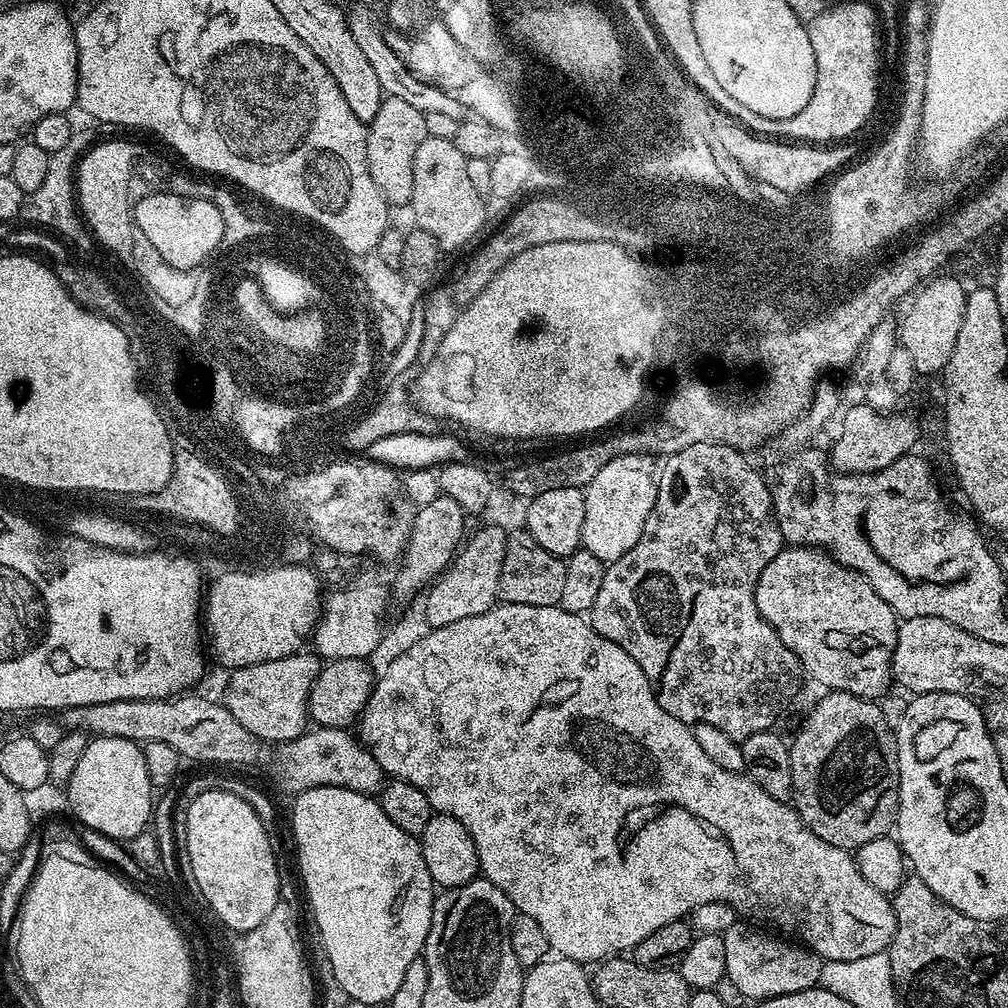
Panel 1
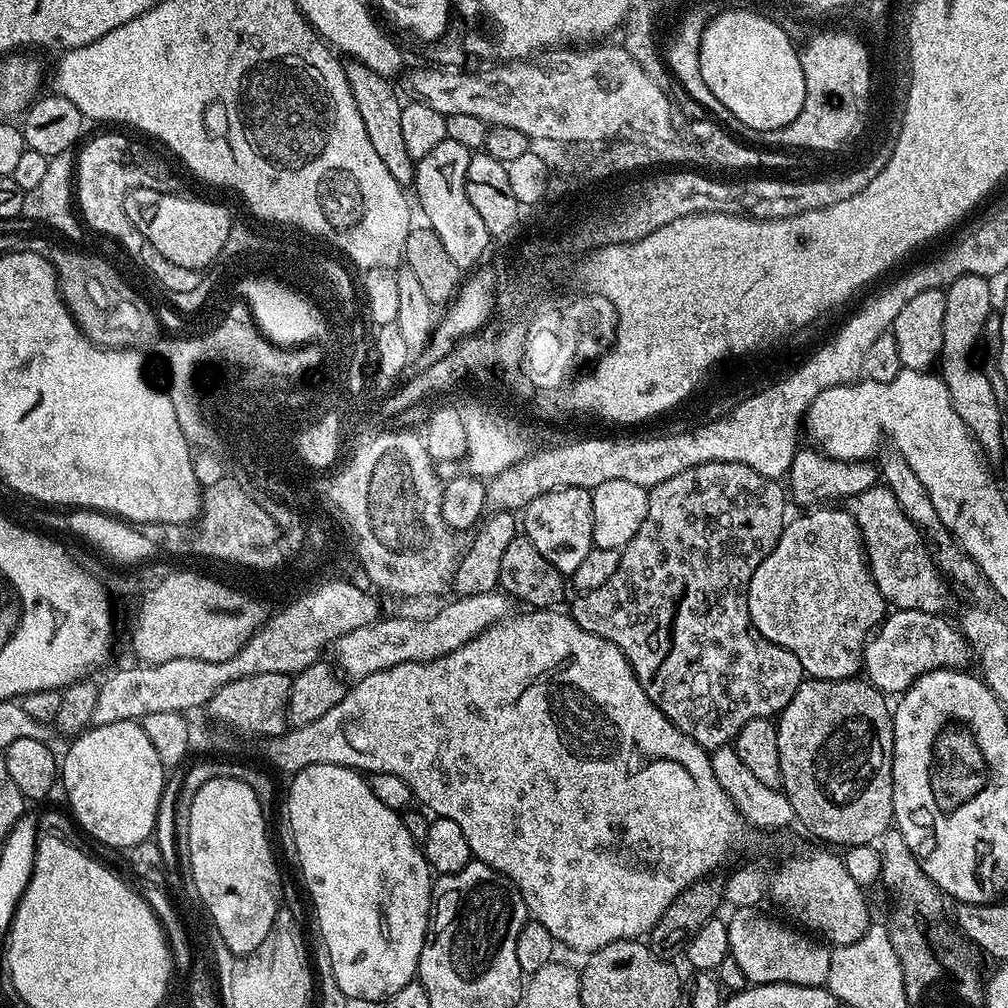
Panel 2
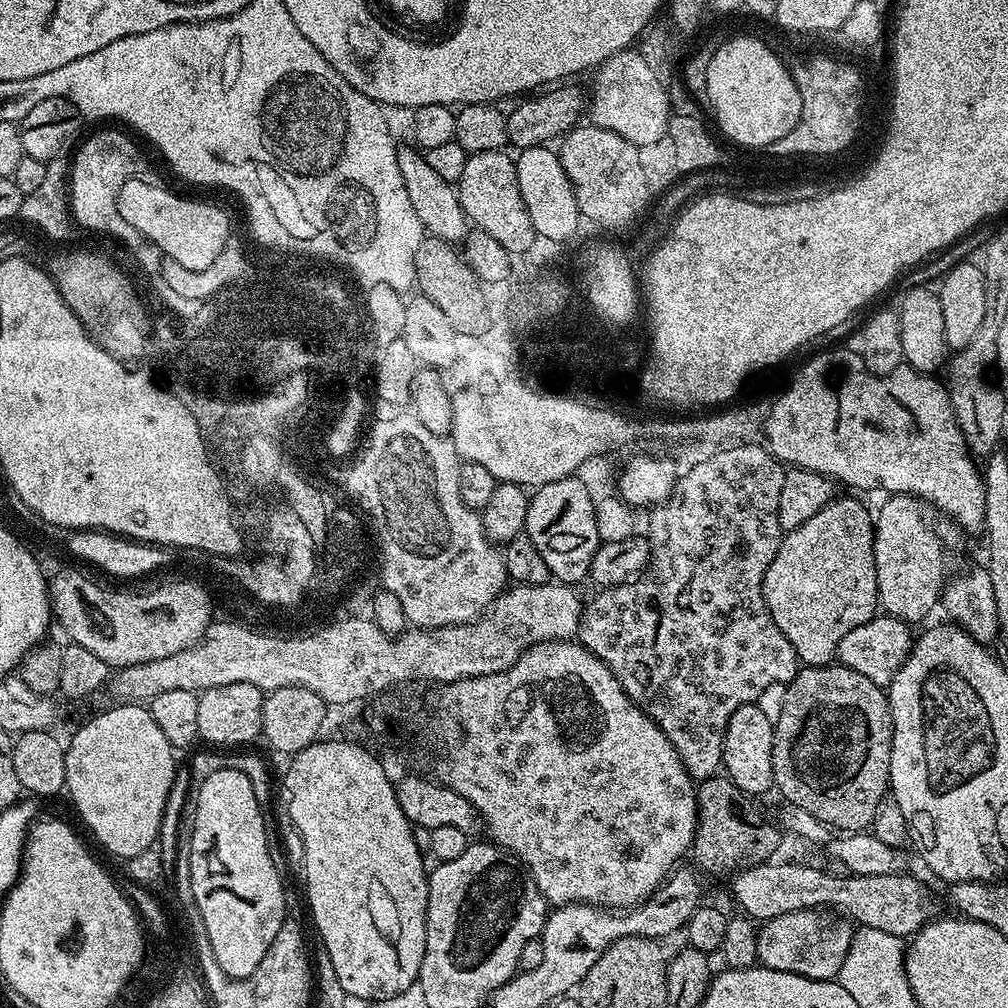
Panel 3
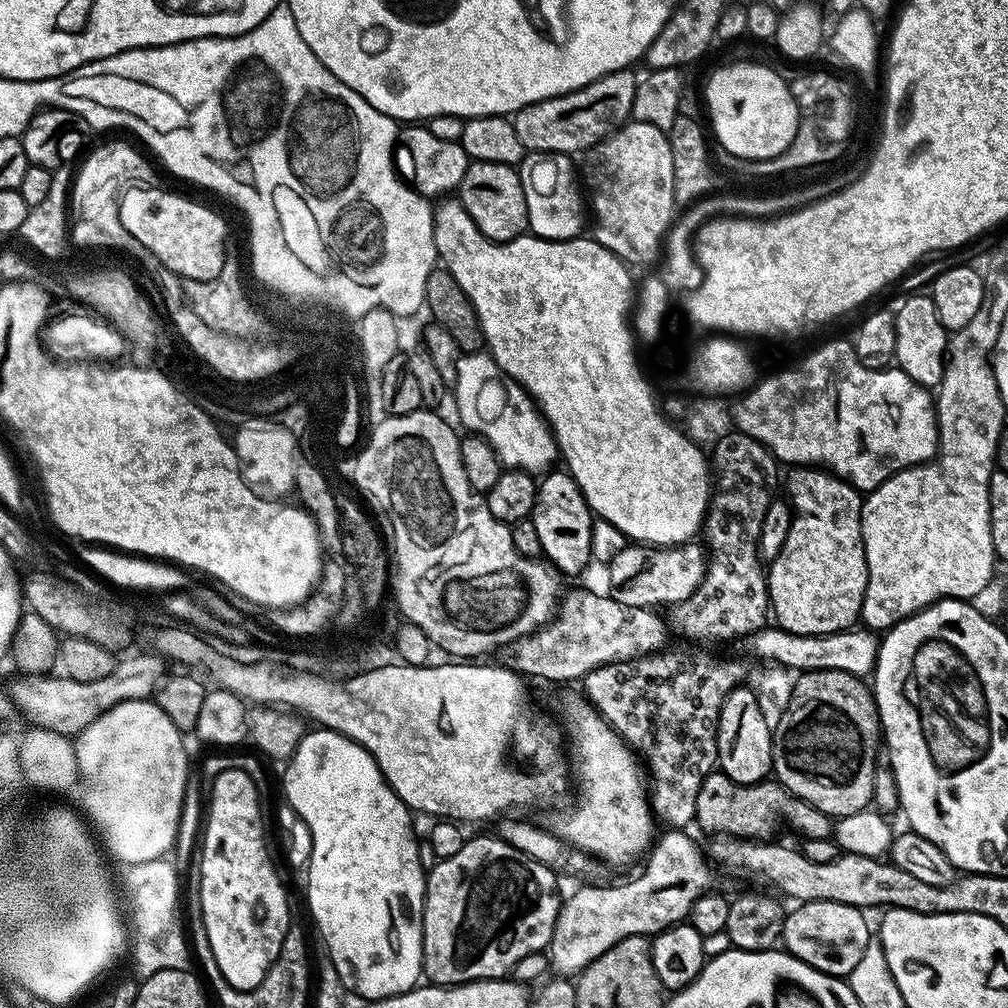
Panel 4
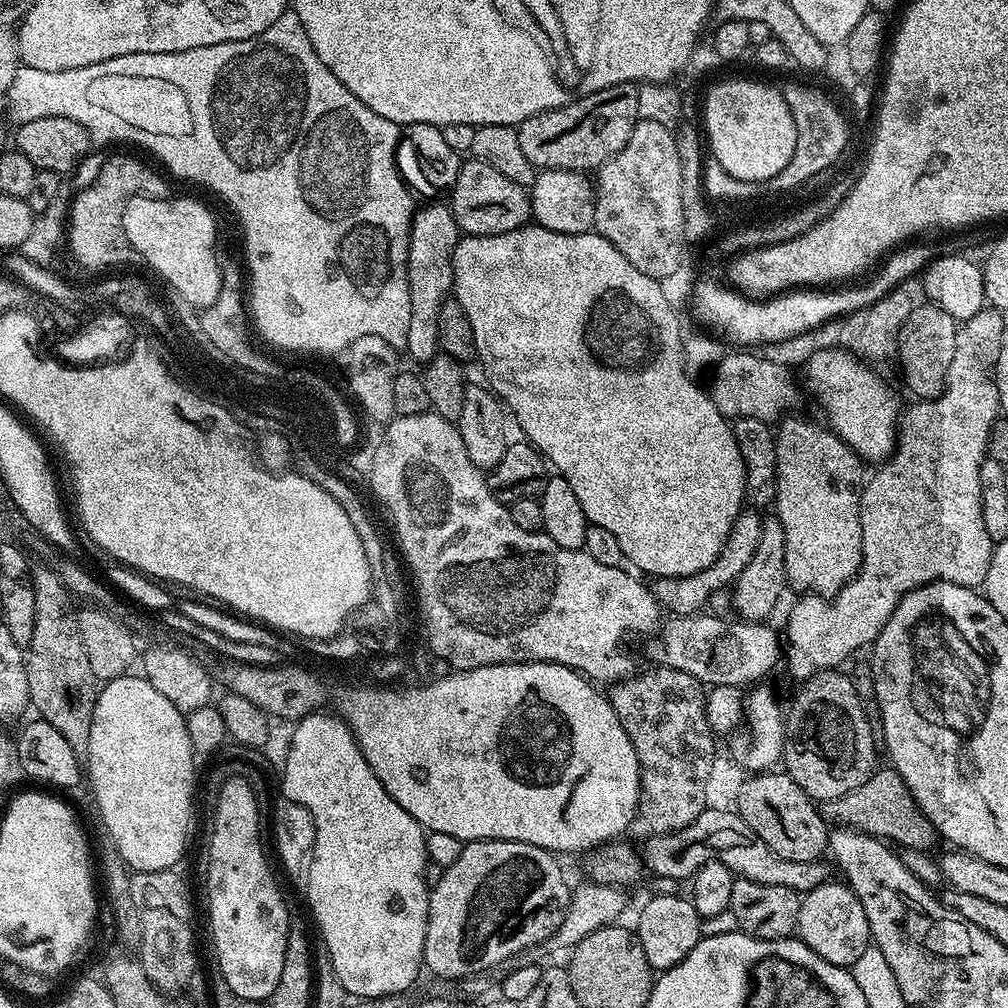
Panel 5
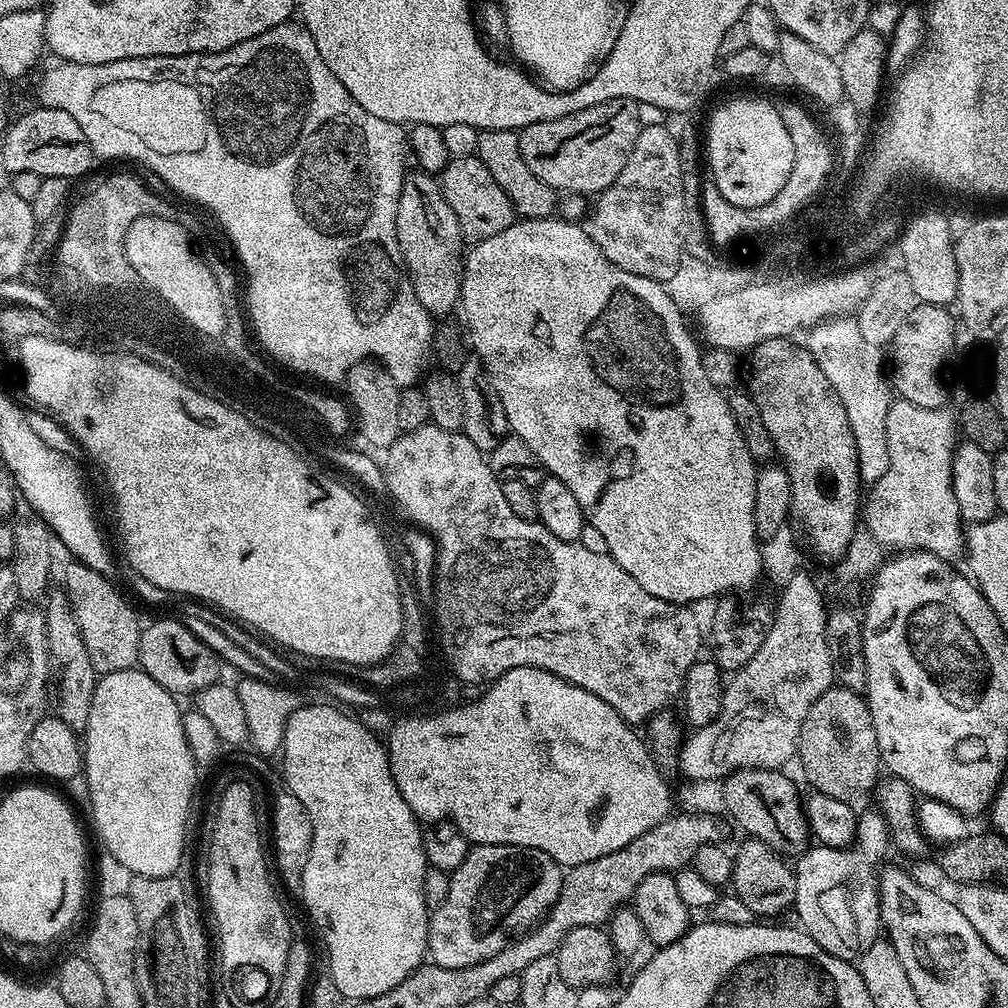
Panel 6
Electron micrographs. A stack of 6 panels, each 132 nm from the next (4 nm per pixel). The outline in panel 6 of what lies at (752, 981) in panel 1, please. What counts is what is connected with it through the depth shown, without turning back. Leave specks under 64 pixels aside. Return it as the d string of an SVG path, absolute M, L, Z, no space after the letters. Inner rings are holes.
M870 808L866 812L859 813L851 845L846 848L836 848L818 844L802 852L795 861L797 864L794 864L795 898L793 905L794 912L797 912L800 920L799 925L832 957L842 958L849 962L859 959L859 956L876 939L879 939L882 930L879 873L883 865L882 860L885 858L888 848L890 852L891 846L888 823L878 810Z

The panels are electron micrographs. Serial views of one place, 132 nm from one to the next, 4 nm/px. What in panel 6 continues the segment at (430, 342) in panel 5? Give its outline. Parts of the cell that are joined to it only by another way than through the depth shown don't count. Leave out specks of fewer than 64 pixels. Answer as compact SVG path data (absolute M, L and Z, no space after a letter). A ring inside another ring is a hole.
M419 170L405 175L398 198L396 237L418 302L422 302L433 318L447 317L447 312L460 302L466 241L460 233L458 218L454 218L454 210L446 206L446 198L440 193L440 181L435 175Z

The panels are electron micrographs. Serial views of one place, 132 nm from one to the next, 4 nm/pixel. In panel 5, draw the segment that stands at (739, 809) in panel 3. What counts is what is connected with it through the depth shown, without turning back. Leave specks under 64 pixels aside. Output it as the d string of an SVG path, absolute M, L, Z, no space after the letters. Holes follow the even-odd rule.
M891 766L877 767L872 777L858 786L858 790L842 794L842 798L823 801L822 813L824 819L833 825L854 828L893 845L900 844L901 849L913 848L918 852L928 852L931 844L938 840L935 826L928 821L926 814L922 814L906 782Z

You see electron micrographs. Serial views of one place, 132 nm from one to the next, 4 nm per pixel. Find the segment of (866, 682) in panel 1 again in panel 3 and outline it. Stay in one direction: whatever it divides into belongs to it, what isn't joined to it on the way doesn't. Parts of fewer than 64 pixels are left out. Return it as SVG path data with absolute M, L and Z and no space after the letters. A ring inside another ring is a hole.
M843 496L830 501L814 518L802 522L802 526L781 539L778 554L774 554L762 582L762 596L770 618L786 634L790 646L794 646L797 661L804 666L833 663L838 642L846 638L850 629L862 626L862 622L871 620L878 612L874 516L862 501Z

